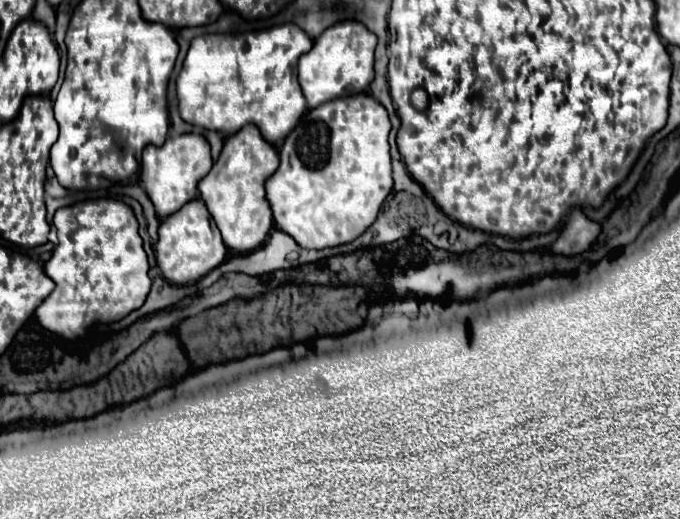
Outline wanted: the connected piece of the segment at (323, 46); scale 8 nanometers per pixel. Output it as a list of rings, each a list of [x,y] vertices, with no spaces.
[[[337,22],[329,26],[313,44],[309,52],[305,52],[299,60],[299,84],[307,98],[309,108],[317,108],[319,104],[365,92],[373,80],[373,50],[377,44],[377,36],[369,32],[361,22]]]

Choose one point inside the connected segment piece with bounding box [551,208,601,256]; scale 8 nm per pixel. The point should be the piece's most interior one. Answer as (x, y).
(579, 233)

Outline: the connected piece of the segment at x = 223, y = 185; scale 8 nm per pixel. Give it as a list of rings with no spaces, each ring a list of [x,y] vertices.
[[[247,124],[241,128],[241,132],[225,138],[219,160],[199,182],[199,194],[211,212],[227,248],[235,252],[251,252],[267,240],[267,234],[273,228],[273,216],[263,184],[277,170],[277,166],[277,150],[261,136],[255,124]]]

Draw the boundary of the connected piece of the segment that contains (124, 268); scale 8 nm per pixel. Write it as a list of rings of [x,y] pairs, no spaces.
[[[101,198],[101,200],[83,202],[77,206],[59,208],[55,212],[53,224],[57,228],[59,244],[55,246],[51,260],[45,262],[45,274],[55,282],[55,290],[41,302],[41,306],[35,312],[43,328],[67,340],[73,340],[85,334],[89,324],[117,322],[129,312],[141,308],[151,288],[149,264],[147,264],[147,254],[143,250],[143,240],[137,232],[135,214],[125,202]]]

